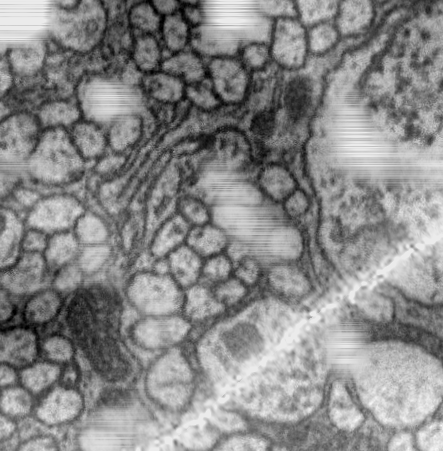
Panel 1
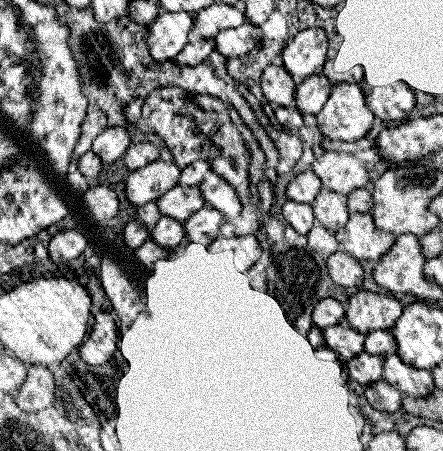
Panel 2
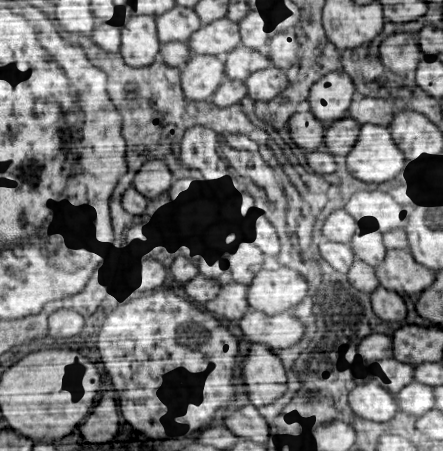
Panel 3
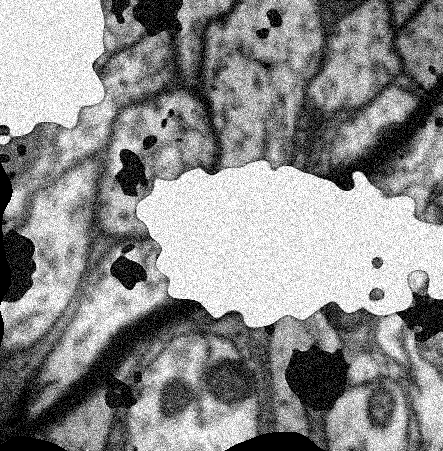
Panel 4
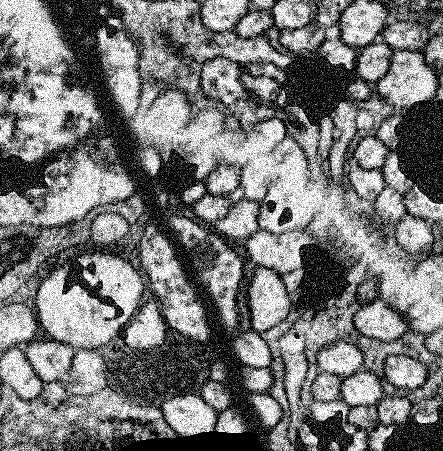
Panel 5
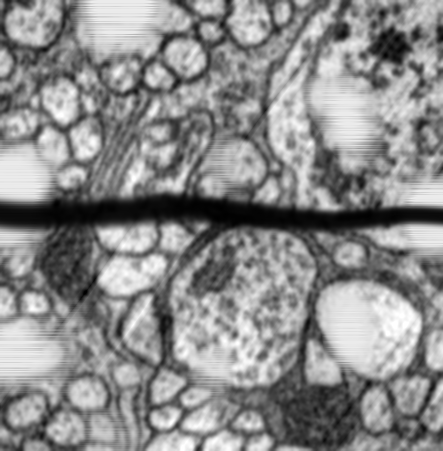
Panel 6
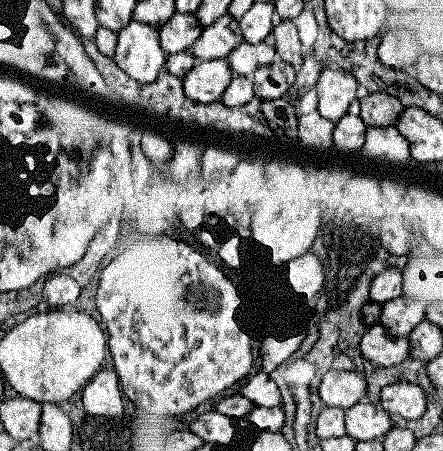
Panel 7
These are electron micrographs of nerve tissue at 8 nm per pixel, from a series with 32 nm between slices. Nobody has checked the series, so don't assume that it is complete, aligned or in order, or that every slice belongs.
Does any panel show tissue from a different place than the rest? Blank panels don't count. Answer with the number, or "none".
4

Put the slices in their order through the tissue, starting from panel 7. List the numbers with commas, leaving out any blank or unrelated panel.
7, 6, 5, 3, 1, 2

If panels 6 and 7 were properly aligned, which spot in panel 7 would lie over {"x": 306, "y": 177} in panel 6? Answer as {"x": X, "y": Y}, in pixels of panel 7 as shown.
{"x": 114, "y": 140}

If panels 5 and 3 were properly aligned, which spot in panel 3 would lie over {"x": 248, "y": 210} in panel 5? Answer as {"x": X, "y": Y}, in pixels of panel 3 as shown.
{"x": 239, "y": 292}

